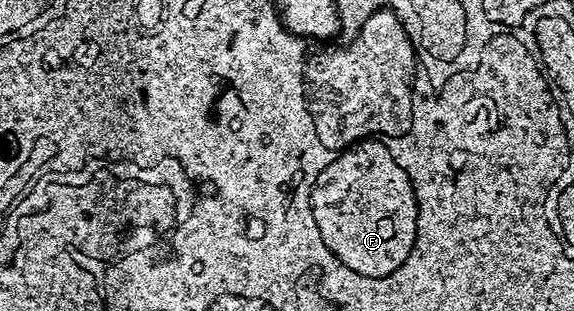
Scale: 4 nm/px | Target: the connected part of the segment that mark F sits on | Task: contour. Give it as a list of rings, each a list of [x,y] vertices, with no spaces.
[[[356,126],[356,134],[352,134],[352,138],[344,138],[340,146],[319,146],[318,150],[320,166],[313,165],[311,175],[332,181],[313,181],[306,190],[310,224],[318,236],[319,246],[328,250],[329,258],[348,274],[354,274],[355,278],[372,278],[376,282],[390,278],[392,274],[401,274],[410,254],[418,249],[416,206],[406,196],[406,188],[412,184],[412,174],[398,164],[400,158],[392,154],[392,146],[384,142],[384,134],[376,134],[376,130],[360,130],[360,126]]]

